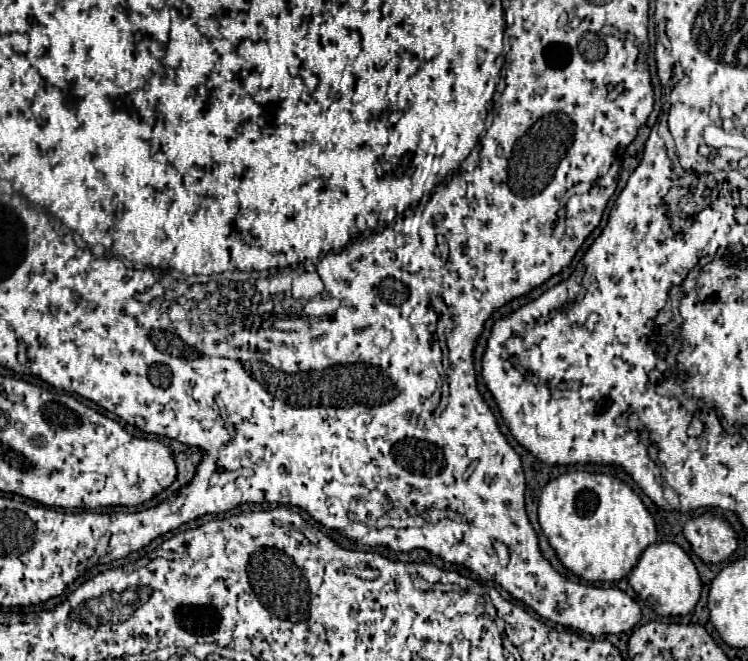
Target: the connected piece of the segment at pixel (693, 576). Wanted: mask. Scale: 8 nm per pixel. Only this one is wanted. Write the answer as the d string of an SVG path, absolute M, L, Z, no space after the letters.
M672 542L652 544L644 550L642 558L628 576L628 584L634 592L658 614L658 616L684 616L690 614L700 598L700 576L690 556Z

